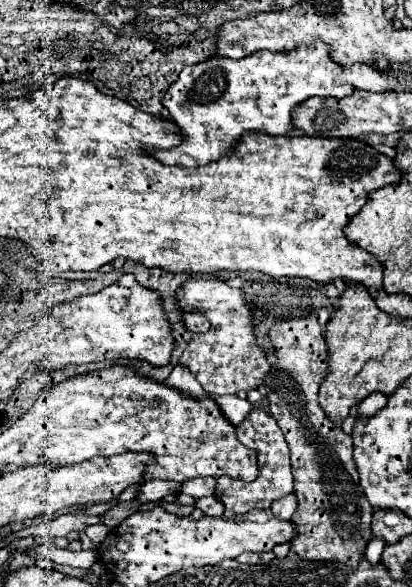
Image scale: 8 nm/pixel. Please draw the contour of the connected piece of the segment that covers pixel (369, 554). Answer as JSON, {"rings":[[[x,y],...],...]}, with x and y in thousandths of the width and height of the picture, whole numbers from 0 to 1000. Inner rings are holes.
{"rings":[[[903,917],[888,930],[888,951],[898,961],[917,961],[922,957],[922,947],[927,947],[927,937],[932,937],[937,927],[922,927],[922,917]]]}

